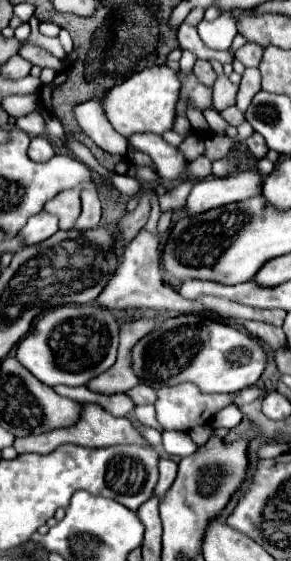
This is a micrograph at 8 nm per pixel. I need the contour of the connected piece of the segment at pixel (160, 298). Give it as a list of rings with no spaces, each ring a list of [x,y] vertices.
[[[141,230],[125,248],[123,262],[117,268],[111,282],[97,296],[97,304],[107,310],[131,310],[131,308],[149,308],[149,310],[175,310],[175,312],[203,312],[203,306],[195,300],[179,296],[171,286],[163,282],[163,270],[159,264],[159,240]]]

